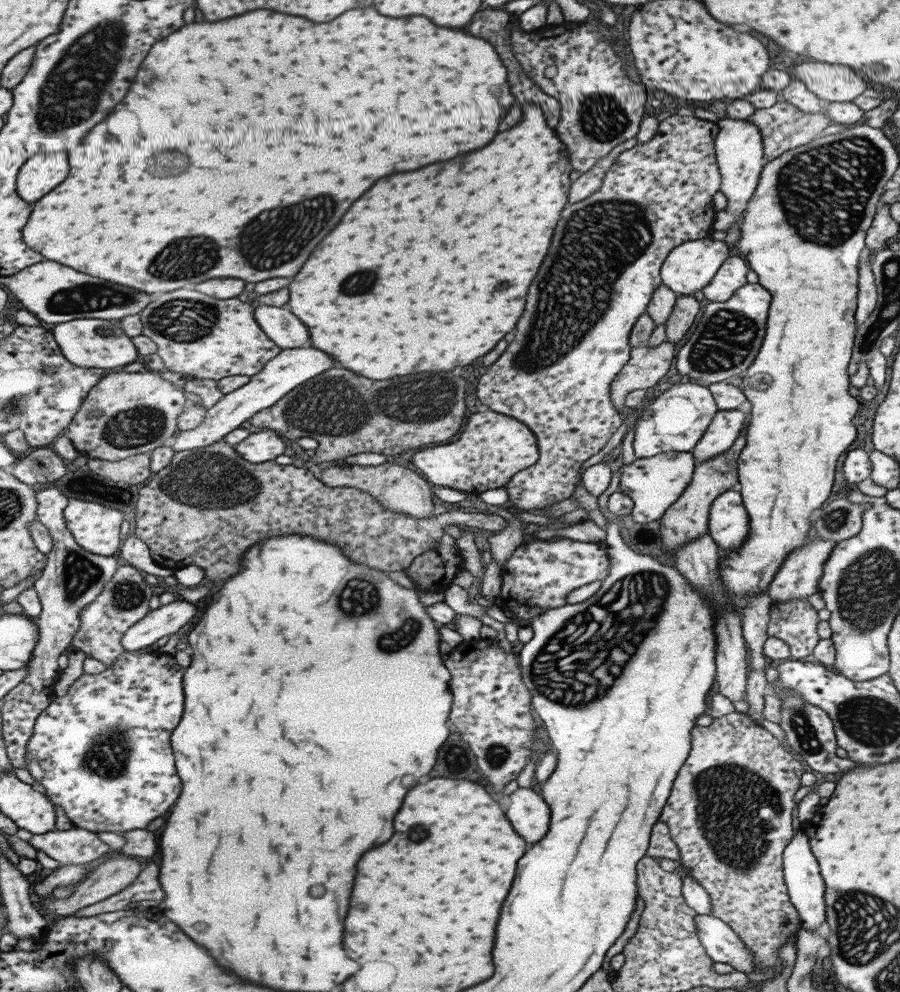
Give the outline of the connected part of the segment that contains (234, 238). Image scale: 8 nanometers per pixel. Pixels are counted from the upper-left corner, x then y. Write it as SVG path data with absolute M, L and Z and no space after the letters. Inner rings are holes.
M373 8L347 10L339 18L323 24L315 24L305 18L295 18L269 10L245 12L241 16L219 22L187 24L181 30L169 34L167 38L151 46L149 54L143 58L137 70L133 84L129 86L129 92L125 94L123 102L115 106L115 120L111 110L107 118L103 118L103 121L95 124L87 132L87 136L81 140L79 146L67 152L69 158L67 178L55 190L51 190L43 198L39 198L39 202L33 204L31 216L28 216L25 226L21 229L22 240L35 252L41 252L41 256L47 260L65 264L73 270L91 274L95 278L111 280L129 286L133 290L141 290L145 294L171 292L175 288L191 290L197 282L207 278L239 278L245 282L261 282L267 278L295 276L305 258L309 256L309 252L313 250L313 246L339 222L339 216L349 208L349 204L357 200L357 196L361 196L377 178L395 172L417 170L419 166L439 160L449 160L457 154L485 146L487 140L495 136L499 118L505 114L505 108L511 106L513 102L509 88L505 84L505 68L499 60L495 50L479 38L471 38L463 32L443 30L439 26L433 26L423 16L413 16L413 18L377 16ZM161 148L181 152L187 158L187 166L177 176L147 178L149 174L147 162ZM163 180L173 180L177 182L177 186L161 186Z

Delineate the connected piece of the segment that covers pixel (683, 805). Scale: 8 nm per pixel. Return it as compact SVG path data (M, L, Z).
M733 711L725 716L713 718L711 724L705 726L705 728L697 725L693 727L690 732L691 740L688 757L677 771L665 806L661 809L659 821L667 825L671 840L678 848L679 861L684 873L698 881L709 895L712 906L711 915L719 918L720 921L726 922L731 927L731 930L735 932L735 936L743 942L745 948L751 951L755 970L765 974L767 970L773 970L774 968L774 973L772 974L776 975L779 973L779 968L781 968L781 959L777 957L776 950L781 948L781 946L785 946L789 936L793 936L801 929L799 917L790 903L782 875L782 852L785 845L793 838L791 812L796 808L793 794L800 787L799 778L804 772L803 768L789 752L785 751L781 743L768 730L757 725L746 713Z

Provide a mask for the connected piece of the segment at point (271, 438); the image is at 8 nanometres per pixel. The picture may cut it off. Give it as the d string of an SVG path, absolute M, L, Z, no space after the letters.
M269 429L249 433L239 444L234 444L233 450L251 464L273 461L285 452L285 443L279 435Z

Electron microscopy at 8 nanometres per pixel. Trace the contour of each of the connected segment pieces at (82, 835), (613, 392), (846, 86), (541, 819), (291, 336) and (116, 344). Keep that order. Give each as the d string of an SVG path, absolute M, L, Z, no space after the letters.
M75 826L33 835L29 844L59 862L60 866L86 864L110 850L107 844L97 839L96 833Z
M660 342L657 346L630 347L628 361L610 382L610 401L613 408L625 410L623 402L626 394L632 390L655 387L659 378L663 378L671 360L675 342Z
M804 62L789 67L789 73L817 98L829 102L852 102L866 89L861 77L848 66Z
M517 787L509 796L509 806L505 810L509 824L527 844L543 838L549 824L549 812L548 804L529 787Z
M275 306L255 308L255 320L261 330L280 348L294 349L309 340L307 328L287 310Z
M78 318L49 327L60 353L75 366L83 368L117 368L135 362L136 348L119 328L116 321L96 318Z

